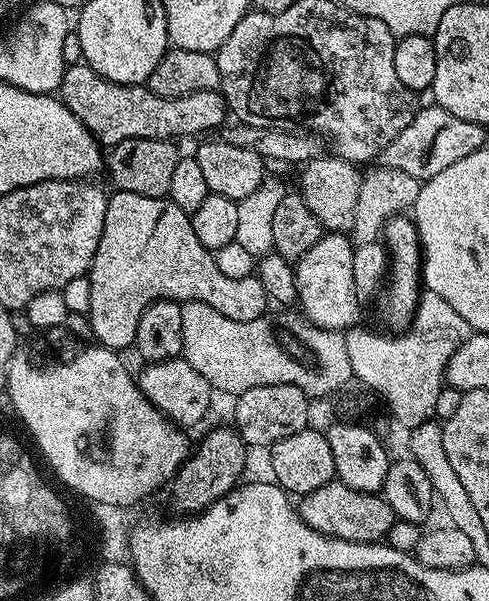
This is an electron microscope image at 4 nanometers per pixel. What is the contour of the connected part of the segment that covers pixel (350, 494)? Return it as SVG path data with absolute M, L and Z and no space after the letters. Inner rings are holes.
M339 480L328 481L316 491L304 494L299 501L299 512L307 527L328 537L359 543L381 543L386 540L394 523L391 507L384 497L347 487Z

